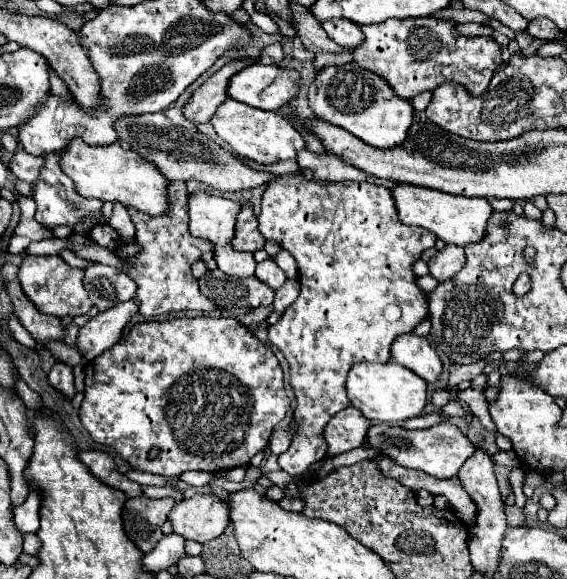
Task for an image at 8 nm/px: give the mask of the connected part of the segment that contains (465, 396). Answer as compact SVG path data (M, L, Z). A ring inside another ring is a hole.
M487 384L481 386L481 388L467 388L467 390L461 390L461 392L459 392L459 398L471 408L471 412L479 418L479 422L483 424L485 430L495 432L495 424L493 424L493 420L491 420L491 416L489 416L489 404L487 404L485 394L483 394L485 388L487 388Z

